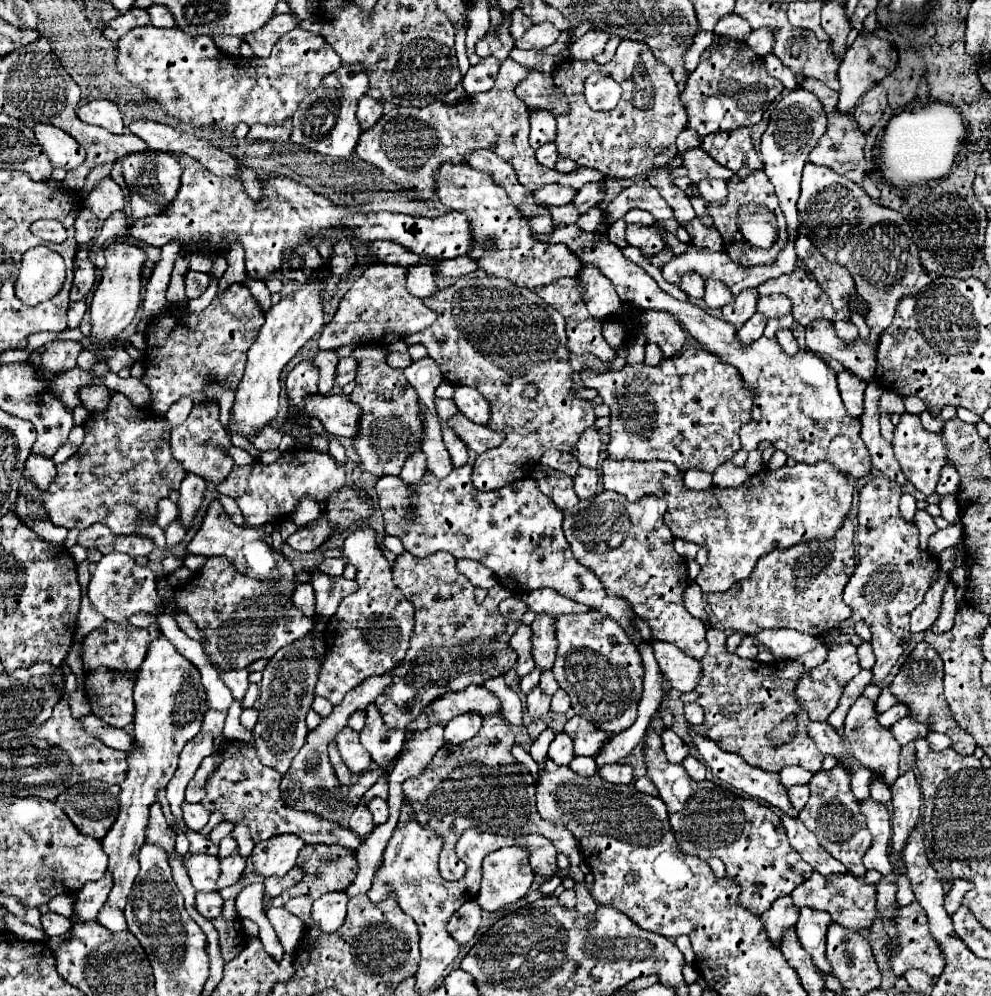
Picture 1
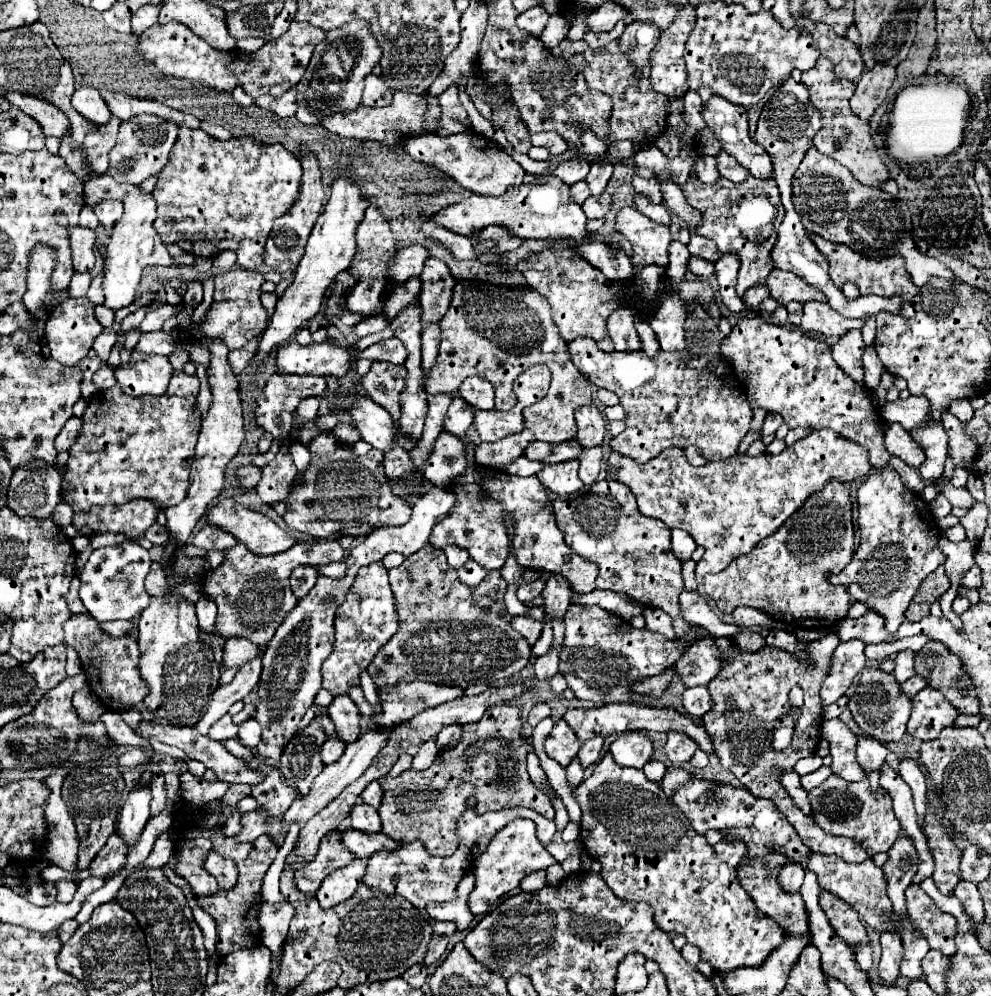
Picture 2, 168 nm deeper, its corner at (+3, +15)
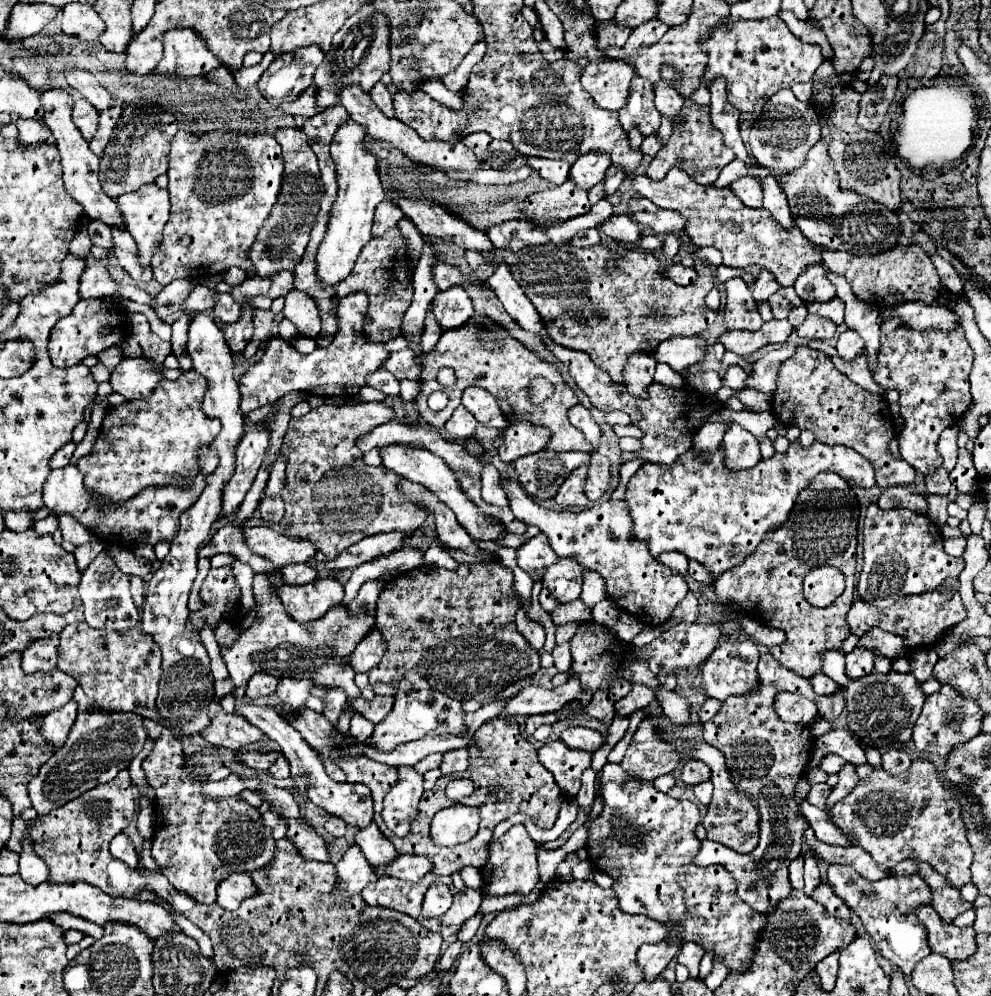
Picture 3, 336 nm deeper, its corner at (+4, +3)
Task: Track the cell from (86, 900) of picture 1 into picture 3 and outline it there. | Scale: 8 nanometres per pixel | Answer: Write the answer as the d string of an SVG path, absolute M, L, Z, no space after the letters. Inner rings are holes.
M120 834L120 836L116 836L116 838L112 840L110 852L112 852L112 856L116 856L118 860L126 862L130 868L138 868L138 864L140 864L140 854L136 852L132 840L130 840L126 834Z

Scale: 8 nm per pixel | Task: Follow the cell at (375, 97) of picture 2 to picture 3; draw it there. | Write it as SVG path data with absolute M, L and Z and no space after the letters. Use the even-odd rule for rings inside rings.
M382 82L374 84L374 88L370 90L370 96L372 96L372 100L376 102L376 106L382 110L382 114L384 114L384 116L388 116L388 118L392 118L392 116L394 116L392 96L390 96L388 88L386 88Z

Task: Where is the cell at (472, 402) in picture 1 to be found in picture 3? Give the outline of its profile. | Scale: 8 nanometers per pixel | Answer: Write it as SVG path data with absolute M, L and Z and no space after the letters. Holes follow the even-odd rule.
M468 386L462 394L462 404L476 416L476 420L484 426L494 426L498 430L504 430L508 426L506 416L502 414L496 398L490 396L488 390L478 386Z

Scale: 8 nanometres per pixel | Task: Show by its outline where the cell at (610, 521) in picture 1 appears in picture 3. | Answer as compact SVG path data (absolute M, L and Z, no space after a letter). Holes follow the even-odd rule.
M502 474L500 476L500 486L504 488L506 492L506 498L510 502L510 510L514 512L514 516L526 524L534 524L538 526L550 540L554 552L558 556L572 556L576 560L580 560L580 564L586 568L586 570L592 570L592 572L598 572L606 584L608 584L608 600L612 600L616 606L620 606L624 612L628 612L632 618L636 618L638 622L642 622L644 626L660 626L664 624L670 616L672 616L672 610L678 606L678 602L686 596L688 592L688 584L686 580L672 568L666 568L664 564L660 564L650 552L648 552L648 546L646 544L640 544L636 540L632 540L632 520L630 520L630 514L628 514L628 504L624 500L604 500L602 504L590 508L590 510L584 510L584 512L554 512L554 510L548 510L548 508L542 508L540 504L536 504L524 490L522 486L510 478L508 474Z

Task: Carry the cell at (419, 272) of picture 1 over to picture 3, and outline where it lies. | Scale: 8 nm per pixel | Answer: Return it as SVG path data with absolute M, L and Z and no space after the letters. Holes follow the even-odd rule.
M450 288L446 292L438 292L432 300L434 316L440 322L442 330L454 330L468 324L474 314L474 306L464 288Z

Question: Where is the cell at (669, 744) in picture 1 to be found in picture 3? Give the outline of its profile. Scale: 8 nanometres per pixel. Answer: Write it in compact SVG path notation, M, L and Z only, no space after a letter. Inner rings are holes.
M688 760L682 764L682 780L688 786L696 786L704 780L710 780L710 768L700 760Z

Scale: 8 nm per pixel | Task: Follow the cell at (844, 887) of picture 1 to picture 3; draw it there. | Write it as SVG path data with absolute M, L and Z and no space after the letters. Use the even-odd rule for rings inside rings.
M834 864L828 868L826 882L834 888L836 896L840 896L844 904L850 906L860 916L866 932L876 944L876 950L894 966L898 966L906 978L912 974L916 964L932 952L928 946L926 928L916 916L918 906L926 906L932 902L932 892L918 874L886 876L882 880L872 882L860 876L852 866Z

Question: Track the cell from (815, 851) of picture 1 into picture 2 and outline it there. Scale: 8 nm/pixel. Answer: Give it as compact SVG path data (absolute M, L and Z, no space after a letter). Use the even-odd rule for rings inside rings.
M827 634L823 638L817 638L813 642L797 640L799 648L805 650L807 660L795 658L787 650L777 650L771 646L763 646L757 652L743 652L731 638L717 638L717 650L721 656L721 670L719 674L707 684L707 690L713 698L713 708L703 714L703 728L707 730L713 748L721 760L721 766L731 770L739 782L755 796L773 800L773 804L779 808L779 812L793 824L797 834L801 836L803 844L811 848L811 852L821 854L835 854L843 858L845 862L863 862L867 852L849 838L839 838L823 832L815 820L807 814L803 814L785 788L781 788L779 770L793 770L795 762L799 758L807 758L815 754L817 742L819 742L819 724L821 724L821 700L819 700L819 688L821 680L825 676L825 668L829 668L829 656L833 654L833 648L837 648L837 636ZM793 686L799 686L805 692L805 704L803 714L815 714L811 720L799 720L797 730L793 734L793 742L789 748L775 752L769 746L769 734L771 726L777 718L777 714L783 714L787 710L787 694Z

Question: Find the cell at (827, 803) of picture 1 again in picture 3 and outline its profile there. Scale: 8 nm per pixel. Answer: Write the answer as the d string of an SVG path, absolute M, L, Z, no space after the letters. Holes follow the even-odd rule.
M916 758L910 770L900 776L890 776L876 766L870 778L860 780L852 794L828 810L828 816L846 836L852 836L856 846L864 848L876 864L888 870L912 856L946 876L954 888L970 882L972 846L966 840L960 802L952 786L938 776L936 766L928 760Z

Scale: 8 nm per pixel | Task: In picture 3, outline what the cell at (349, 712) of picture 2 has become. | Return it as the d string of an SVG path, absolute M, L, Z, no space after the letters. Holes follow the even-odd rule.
M314 686L312 688L312 694L318 696L322 702L324 702L324 716L328 718L330 724L334 724L338 718L340 718L340 712L342 712L342 706L346 702L346 692L344 688L320 688L320 686Z

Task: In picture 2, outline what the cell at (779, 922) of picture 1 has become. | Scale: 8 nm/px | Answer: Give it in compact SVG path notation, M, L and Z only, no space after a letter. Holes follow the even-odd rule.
M785 864L779 872L779 886L785 890L785 892L793 892L797 894L801 884L803 884L803 876L805 876L805 870L801 864Z

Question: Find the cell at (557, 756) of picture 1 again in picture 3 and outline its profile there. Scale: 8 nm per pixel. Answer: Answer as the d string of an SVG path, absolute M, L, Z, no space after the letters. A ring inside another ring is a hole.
M560 740L548 742L538 750L538 758L546 770L552 772L556 784L560 786L566 798L572 798L580 790L580 776L586 768L590 768L592 754L576 752L564 746Z

